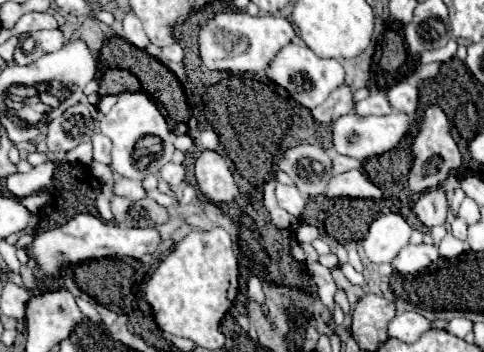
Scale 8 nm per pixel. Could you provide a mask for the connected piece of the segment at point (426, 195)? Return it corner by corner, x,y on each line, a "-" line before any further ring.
449,174
446,181
436,189
424,191
418,201
414,203
414,213
418,219
430,229
434,225
444,225
446,215
448,215
448,203
446,203
446,193
450,188
460,187
460,179
455,174

